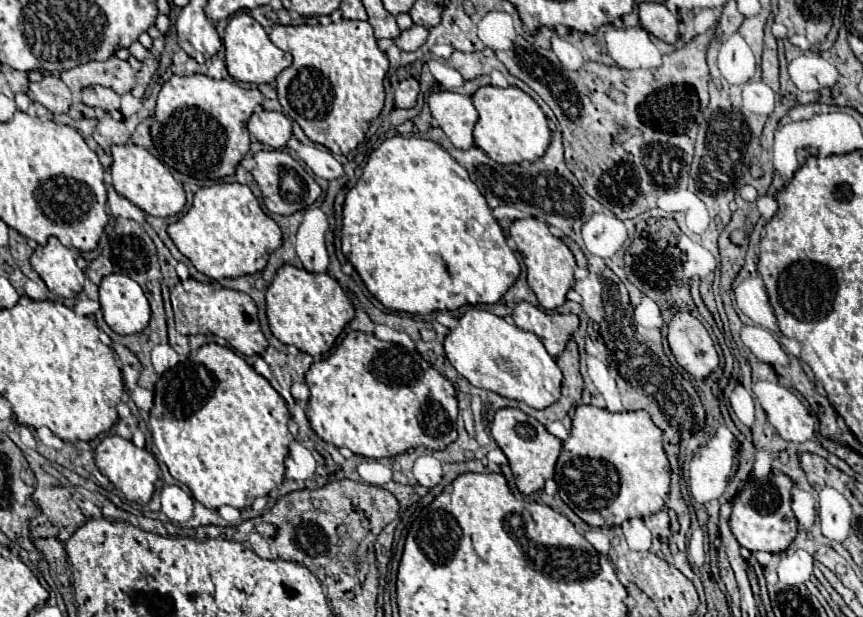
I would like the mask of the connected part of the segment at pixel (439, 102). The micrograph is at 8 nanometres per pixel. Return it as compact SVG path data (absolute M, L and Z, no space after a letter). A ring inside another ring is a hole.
M441 91L429 97L433 127L441 127L449 141L457 149L473 147L473 125L477 121L477 111L469 95Z

